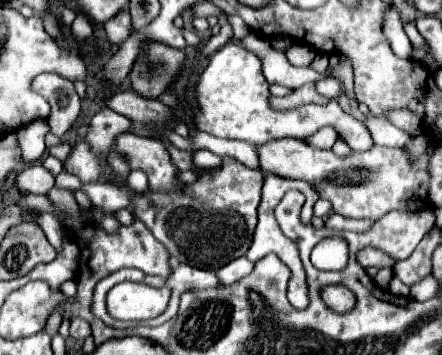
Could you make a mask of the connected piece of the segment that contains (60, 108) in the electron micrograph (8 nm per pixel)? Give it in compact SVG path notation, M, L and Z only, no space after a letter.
M49 72L49 74L39 74L33 80L33 90L49 100L51 114L47 120L51 132L61 138L73 126L81 110L81 98L75 92L73 82L59 74Z

